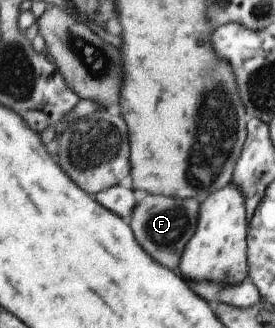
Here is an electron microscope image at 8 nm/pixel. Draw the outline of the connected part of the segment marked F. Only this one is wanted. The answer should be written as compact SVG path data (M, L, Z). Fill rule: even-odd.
M147 194L141 201L134 205L128 223L132 225L132 231L136 231L136 239L140 239L140 247L152 255L158 263L164 263L164 267L172 267L172 271L182 261L183 250L186 249L199 219L199 201L195 198L173 198L161 195Z

